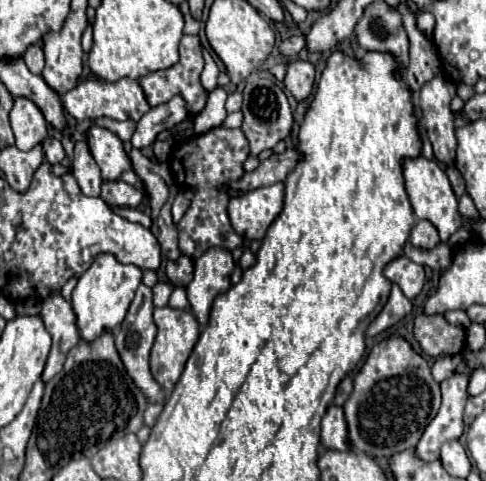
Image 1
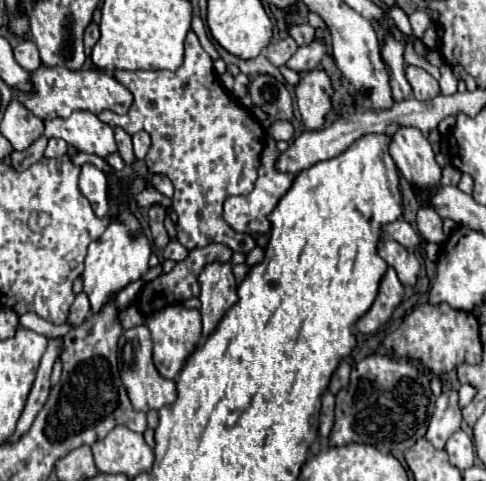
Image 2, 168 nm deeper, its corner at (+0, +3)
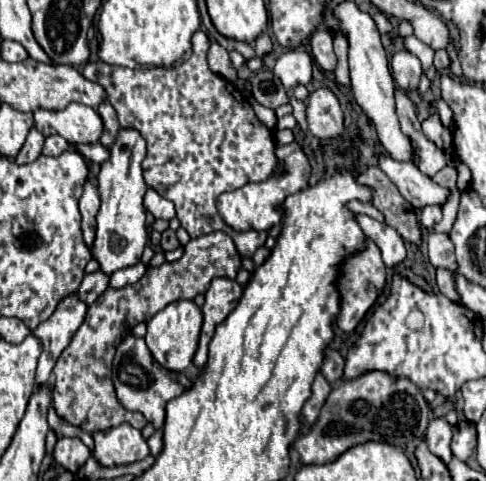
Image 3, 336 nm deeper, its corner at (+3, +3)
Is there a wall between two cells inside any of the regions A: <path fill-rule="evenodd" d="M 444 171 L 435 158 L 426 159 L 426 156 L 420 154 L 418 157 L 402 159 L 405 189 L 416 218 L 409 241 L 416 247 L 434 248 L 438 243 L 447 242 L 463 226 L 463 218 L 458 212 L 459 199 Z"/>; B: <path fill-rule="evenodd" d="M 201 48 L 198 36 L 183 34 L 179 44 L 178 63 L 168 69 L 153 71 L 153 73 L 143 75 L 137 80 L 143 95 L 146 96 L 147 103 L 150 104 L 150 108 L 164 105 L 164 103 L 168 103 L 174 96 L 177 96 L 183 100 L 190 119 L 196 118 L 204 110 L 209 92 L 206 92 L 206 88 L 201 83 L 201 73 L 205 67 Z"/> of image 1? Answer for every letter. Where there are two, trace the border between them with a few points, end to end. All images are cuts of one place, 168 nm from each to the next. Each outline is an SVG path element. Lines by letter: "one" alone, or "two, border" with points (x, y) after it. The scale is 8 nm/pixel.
A: two, border (416, 219), (426, 218), (437, 231), (441, 241)
B: one

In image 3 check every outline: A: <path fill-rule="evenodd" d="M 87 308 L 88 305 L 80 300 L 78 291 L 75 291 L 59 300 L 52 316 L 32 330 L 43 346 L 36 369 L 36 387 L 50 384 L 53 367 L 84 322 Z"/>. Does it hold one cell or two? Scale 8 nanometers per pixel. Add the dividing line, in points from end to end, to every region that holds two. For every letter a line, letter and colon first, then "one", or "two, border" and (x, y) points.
A: one

